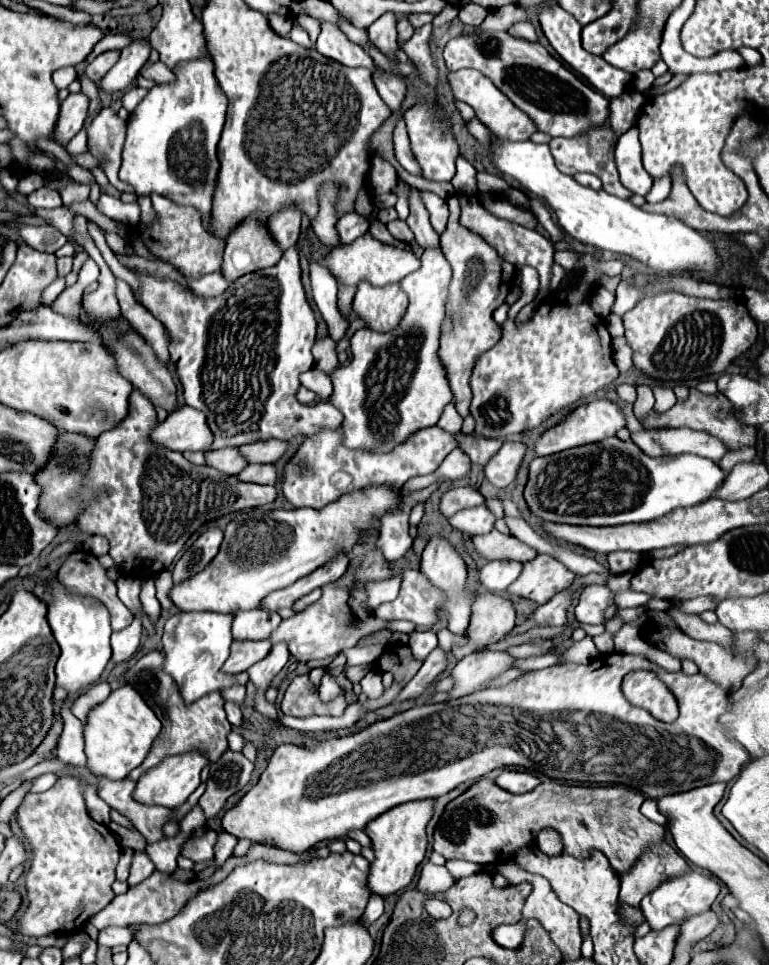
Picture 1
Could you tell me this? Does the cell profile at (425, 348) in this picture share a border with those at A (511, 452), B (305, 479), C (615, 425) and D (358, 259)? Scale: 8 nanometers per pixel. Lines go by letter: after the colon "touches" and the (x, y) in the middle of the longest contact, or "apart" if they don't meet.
A: apart
B: touches (382, 452)
C: apart
D: touches (411, 273)

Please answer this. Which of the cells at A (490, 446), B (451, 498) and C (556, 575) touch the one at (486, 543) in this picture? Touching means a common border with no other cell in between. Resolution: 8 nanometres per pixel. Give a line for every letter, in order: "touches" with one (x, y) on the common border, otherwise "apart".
A: apart
B: apart
C: touches (530, 560)

